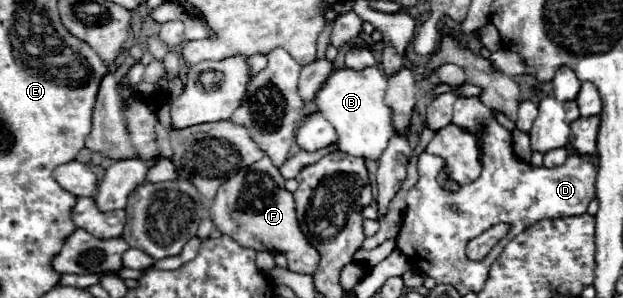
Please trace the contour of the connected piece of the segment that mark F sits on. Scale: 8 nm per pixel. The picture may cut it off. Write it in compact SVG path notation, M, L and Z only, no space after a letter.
M268 156L226 180L220 186L214 202L210 204L208 214L210 220L214 222L214 228L220 230L222 234L228 234L240 246L284 254L288 258L288 268L292 272L298 274L316 272L320 254L302 234L296 218L294 196L284 188L284 178L278 172L278 168L272 166L272 162L268 162Z

